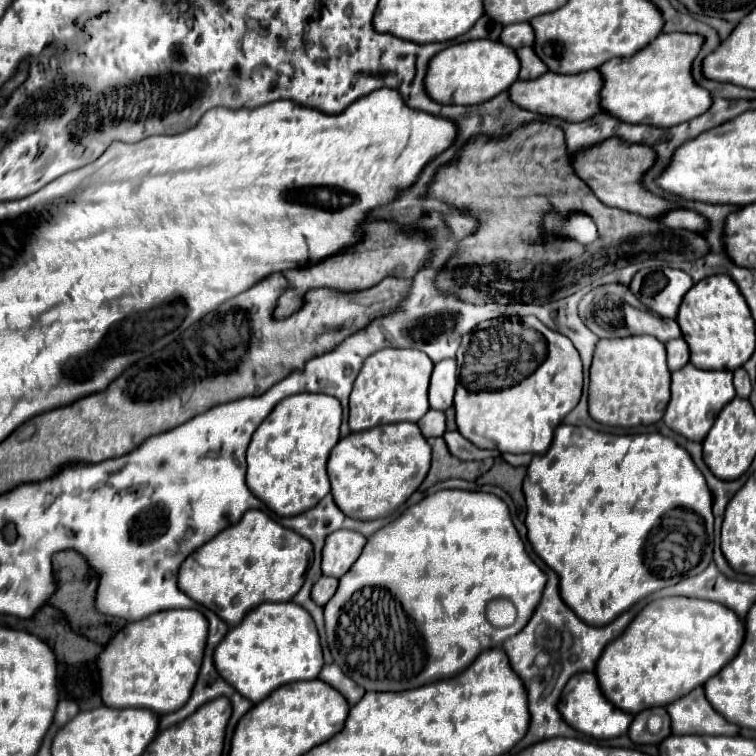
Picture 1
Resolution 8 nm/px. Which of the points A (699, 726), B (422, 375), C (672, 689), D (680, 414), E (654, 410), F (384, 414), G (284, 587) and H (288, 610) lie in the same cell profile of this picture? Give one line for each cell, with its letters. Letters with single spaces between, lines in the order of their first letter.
A
B F
C
D
E
G
H

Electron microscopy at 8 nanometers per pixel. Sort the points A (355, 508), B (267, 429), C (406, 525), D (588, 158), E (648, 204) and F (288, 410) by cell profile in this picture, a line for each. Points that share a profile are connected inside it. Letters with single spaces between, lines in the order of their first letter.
A
B F
C
D E

